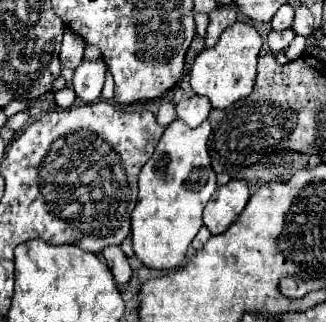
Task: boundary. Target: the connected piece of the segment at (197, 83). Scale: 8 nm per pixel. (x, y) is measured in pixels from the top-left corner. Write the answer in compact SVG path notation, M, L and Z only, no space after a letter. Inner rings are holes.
M236 21L220 35L214 47L206 47L194 61L190 69L190 85L196 95L210 99L212 107L228 107L234 101L250 95L256 79L256 61L262 47L260 33L244 21Z

